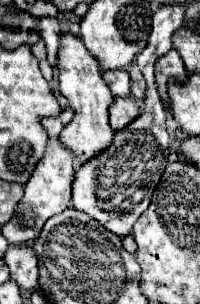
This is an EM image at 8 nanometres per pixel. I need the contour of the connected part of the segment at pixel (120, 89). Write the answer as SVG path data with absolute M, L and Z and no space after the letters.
M102 70L102 78L106 80L112 96L128 96L130 94L130 74L126 70Z

